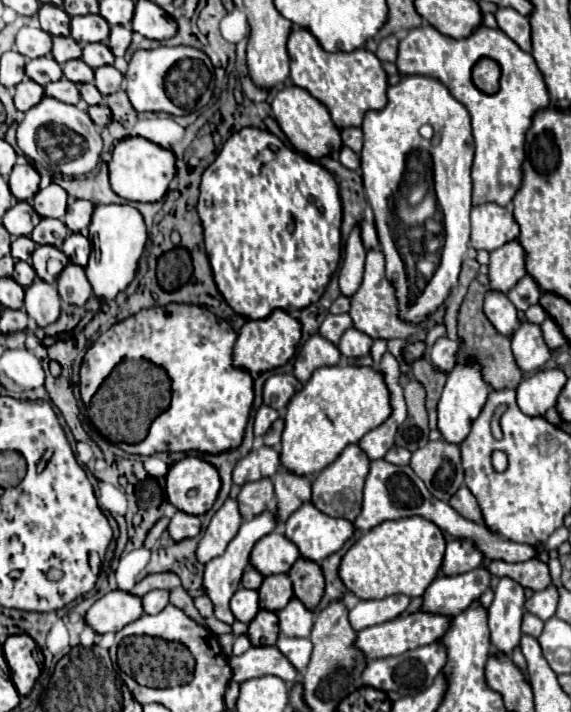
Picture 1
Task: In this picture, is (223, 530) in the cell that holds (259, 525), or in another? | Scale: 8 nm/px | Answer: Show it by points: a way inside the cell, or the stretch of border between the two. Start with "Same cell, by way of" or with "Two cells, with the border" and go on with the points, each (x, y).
Two cells, with the border (205, 565), (210, 560), (224, 554), (228, 544), (234, 539), (240, 526), (245, 521)

